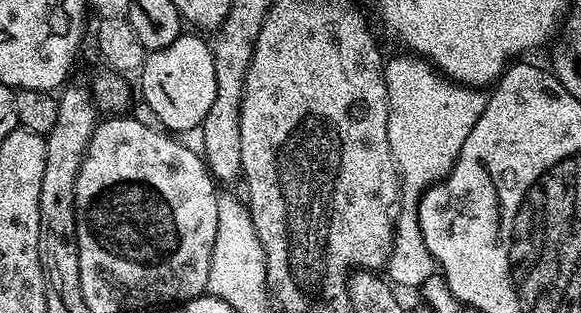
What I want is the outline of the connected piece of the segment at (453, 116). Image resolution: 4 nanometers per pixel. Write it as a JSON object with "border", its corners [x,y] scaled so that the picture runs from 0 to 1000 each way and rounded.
{"border":[[[695,176],[690,188],[668,185],[663,201],[659,243],[666,262],[666,425],[670,476],[680,505],[682,537],[690,562],[690,671],[683,687],[683,722],[676,738],[673,815],[666,824],[664,875],[673,875],[671,901],[682,920],[726,920],[738,885],[750,875],[752,843],[738,796],[728,776],[721,728],[721,681],[718,652],[737,604],[761,588],[775,559],[787,502],[793,489],[793,463],[800,463],[800,438],[807,438],[814,399],[821,399],[821,374],[838,332],[838,304],[830,288],[806,278],[795,265],[778,265],[750,227],[733,188]]]}

